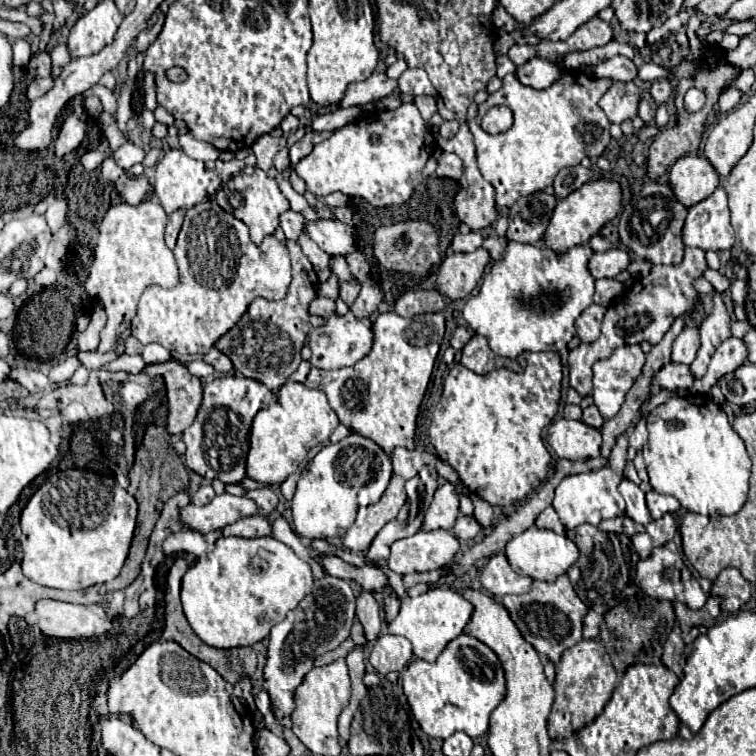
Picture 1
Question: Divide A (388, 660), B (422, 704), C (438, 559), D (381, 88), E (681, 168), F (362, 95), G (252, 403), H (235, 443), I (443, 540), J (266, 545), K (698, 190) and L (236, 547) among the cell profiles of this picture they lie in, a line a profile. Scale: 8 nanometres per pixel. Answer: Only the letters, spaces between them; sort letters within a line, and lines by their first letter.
A
B
C I
D F
E K
G H
J L

